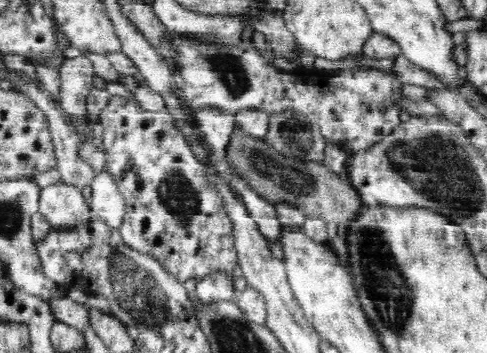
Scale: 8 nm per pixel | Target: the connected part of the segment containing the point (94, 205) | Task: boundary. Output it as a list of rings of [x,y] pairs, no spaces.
[[[107,171],[96,174],[90,187],[92,188],[90,212],[93,217],[108,225],[113,231],[118,231],[124,223],[126,207],[125,198],[114,177]]]

